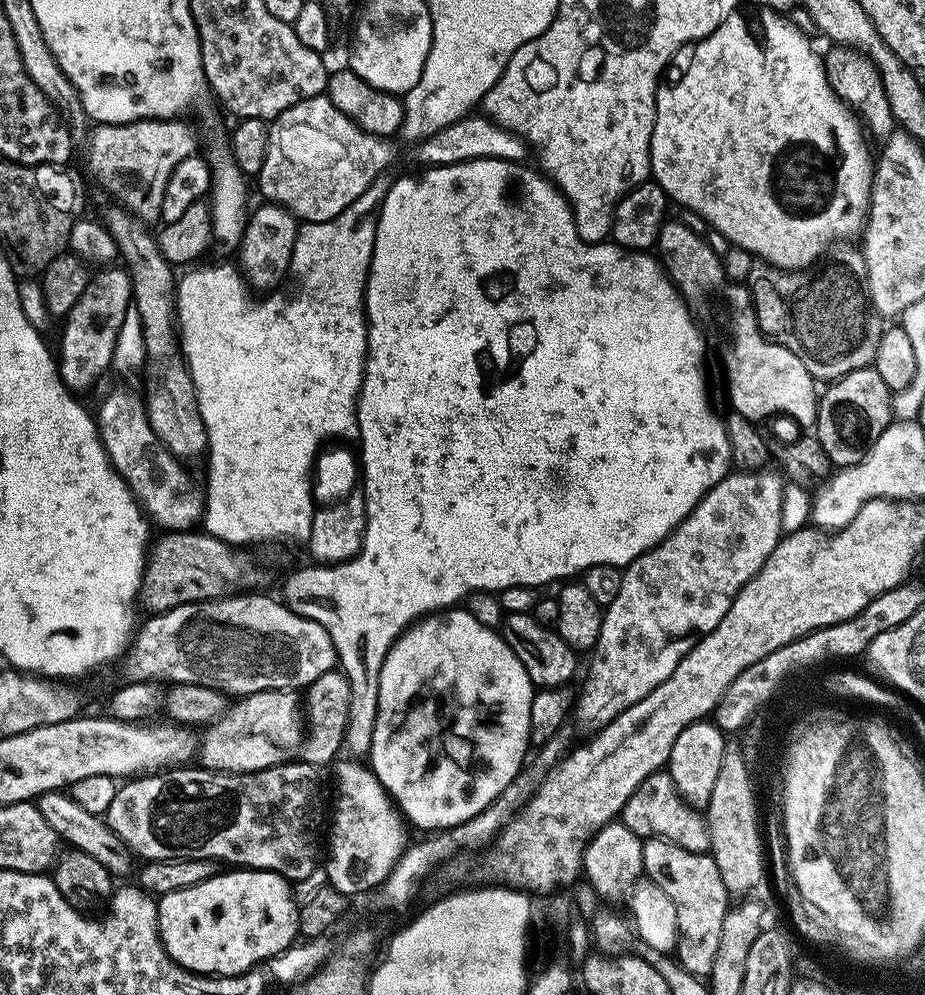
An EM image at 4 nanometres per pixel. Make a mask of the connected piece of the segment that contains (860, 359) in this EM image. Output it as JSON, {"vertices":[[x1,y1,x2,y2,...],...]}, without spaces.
{"vertices":[[760,262,750,270,746,287,752,293,761,332,798,354,813,380,831,382,859,368,875,365,878,342,886,324,872,307,865,277,859,271,856,273,844,264,837,268,820,267,785,270]]}

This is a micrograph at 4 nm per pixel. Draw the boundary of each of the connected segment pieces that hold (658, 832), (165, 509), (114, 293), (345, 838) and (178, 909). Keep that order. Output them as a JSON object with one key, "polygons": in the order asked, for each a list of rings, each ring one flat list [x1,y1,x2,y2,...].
{"polygons":[[[661,770,647,776,638,786,638,790,630,794,618,820,635,836,669,840,691,852,709,851,708,826,705,817,680,797,667,771]],[[132,392,110,393,100,404,98,427,108,460,128,483,136,503,153,525,161,524,161,529,169,532,187,532,203,521,205,489,192,481,191,474,183,468,185,465,156,436,148,421,145,401,140,396]],[[108,266,91,277,78,302,69,310,68,315,63,317,64,333,60,336,60,352,58,348,58,367,60,377,65,384,72,389,73,393,80,394,83,388,88,388,104,371,113,367,113,352,118,342,119,332,122,330,123,320,130,313,130,305,133,303,131,278,127,271,120,266]],[[341,759,335,765,335,768,337,767,336,809,333,812,331,809,330,828,332,824,332,833,329,836,327,833,326,836,326,856,328,852,326,869,327,883,337,888,338,891,344,892,347,897,352,898,359,893,370,892,383,885,388,875,391,874,392,867,399,862,400,855,408,847,410,837,408,837,409,829,406,827,406,821,400,815,399,808,392,803,391,796,380,784,376,775,372,773,371,767,359,759,347,759]],[[260,868,226,871,230,872,221,871,219,874,211,876,209,880,203,880,189,888,179,888,170,894,161,896,156,905,158,922,160,923,160,941,163,942,165,950,170,954,170,958,178,961,183,968,189,968,192,972,199,972,205,976,237,976,248,971,250,968,263,965,265,962,271,961,273,956,287,953,291,949,288,947,295,942,296,938,298,939,298,933,300,931,300,909,293,896,293,885,289,881,279,876,277,872,263,872]]]}

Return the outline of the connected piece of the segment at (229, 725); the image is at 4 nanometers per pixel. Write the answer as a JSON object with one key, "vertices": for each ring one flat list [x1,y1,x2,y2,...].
{"vertices":[[272,688,268,692,255,692,254,694,250,694,249,696,237,699,235,703,233,703,236,704,233,706,233,708,231,705,231,707,225,710,225,712,223,712,222,715,220,715,211,726,205,727,203,729,204,749,202,749,200,752,199,763,203,765,203,767,213,772,257,772,258,770,266,770,267,768,273,768,273,766,276,764,283,764,285,762,291,761,293,757,297,755,298,747,302,742,302,718,301,715,299,718,299,716,296,714,296,696,297,693,295,691]]}

